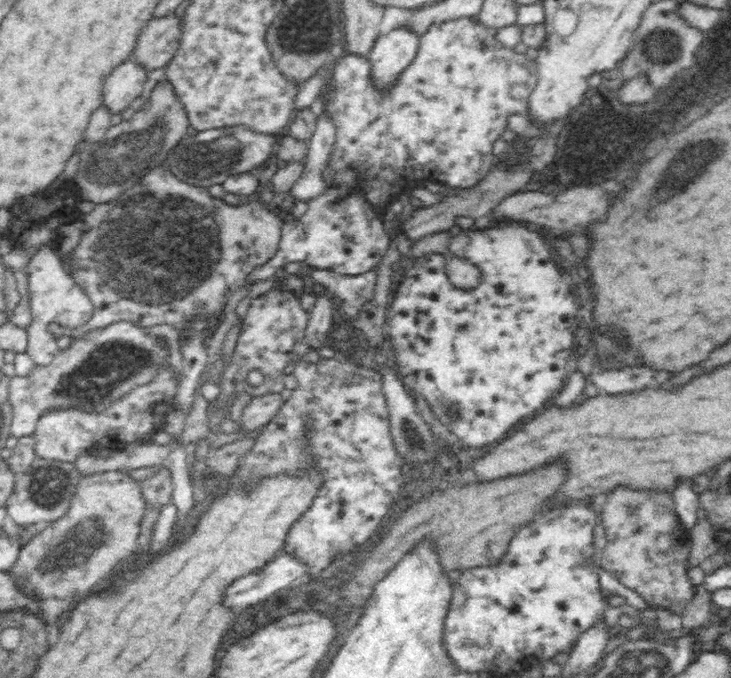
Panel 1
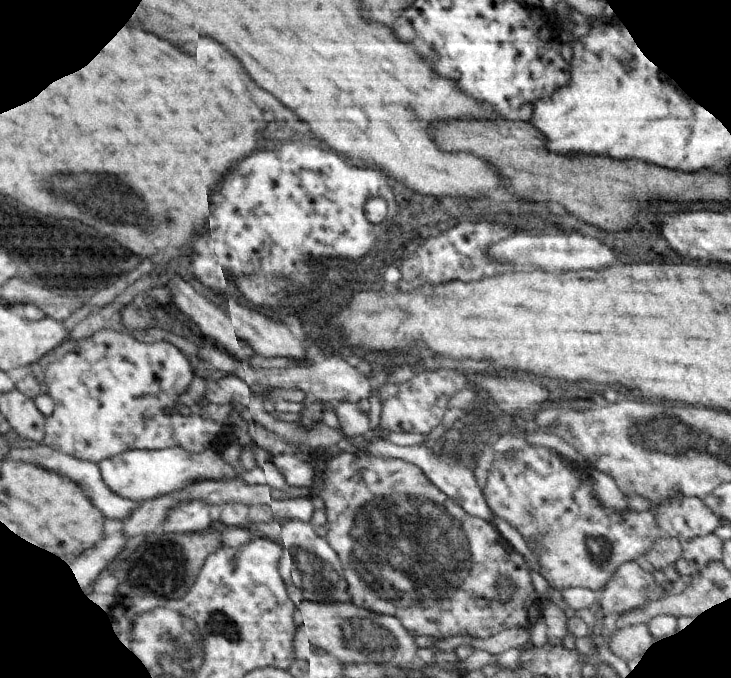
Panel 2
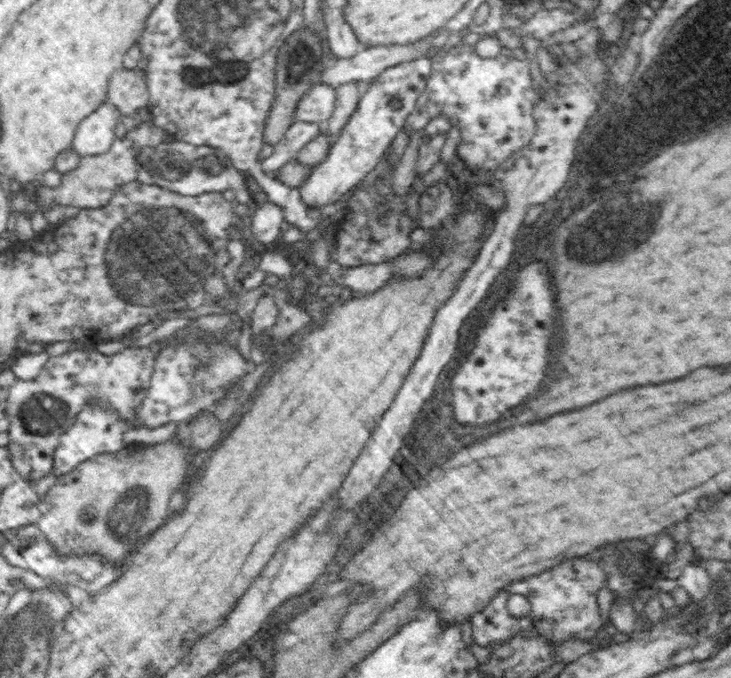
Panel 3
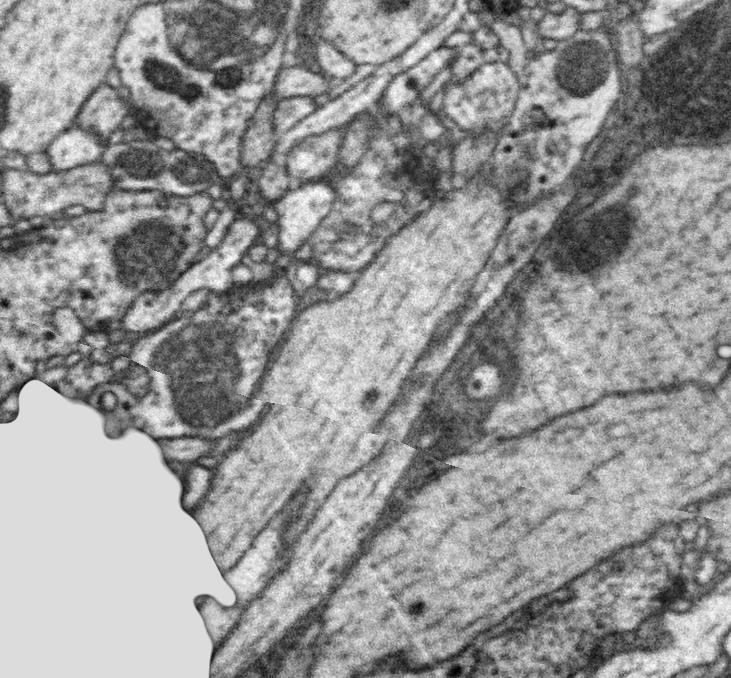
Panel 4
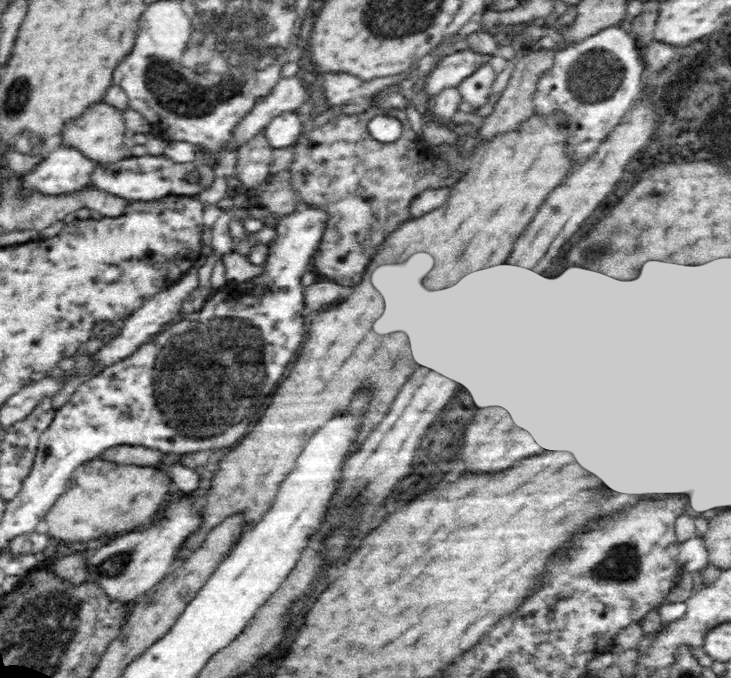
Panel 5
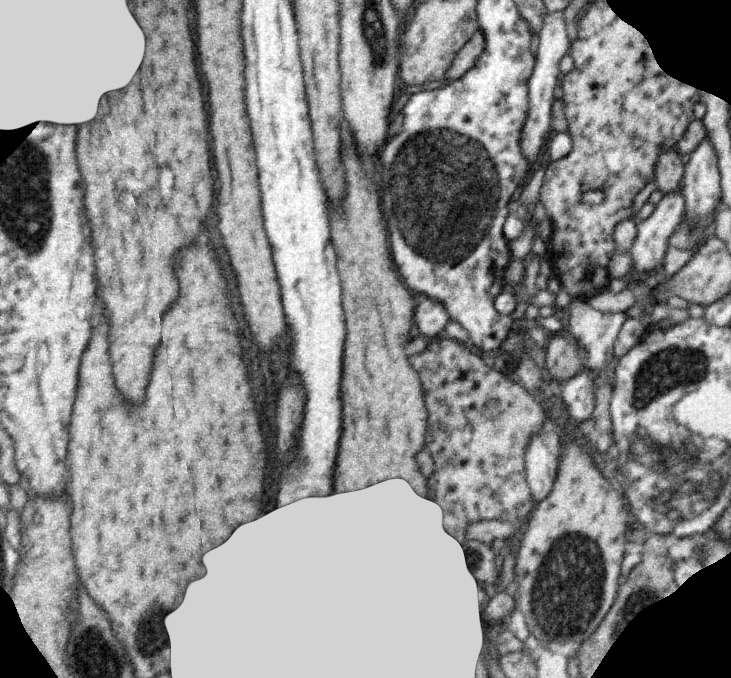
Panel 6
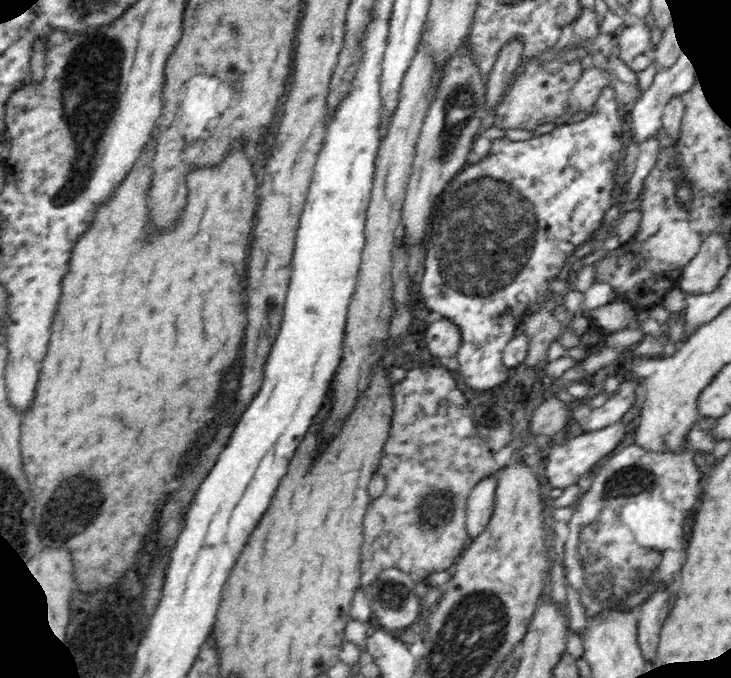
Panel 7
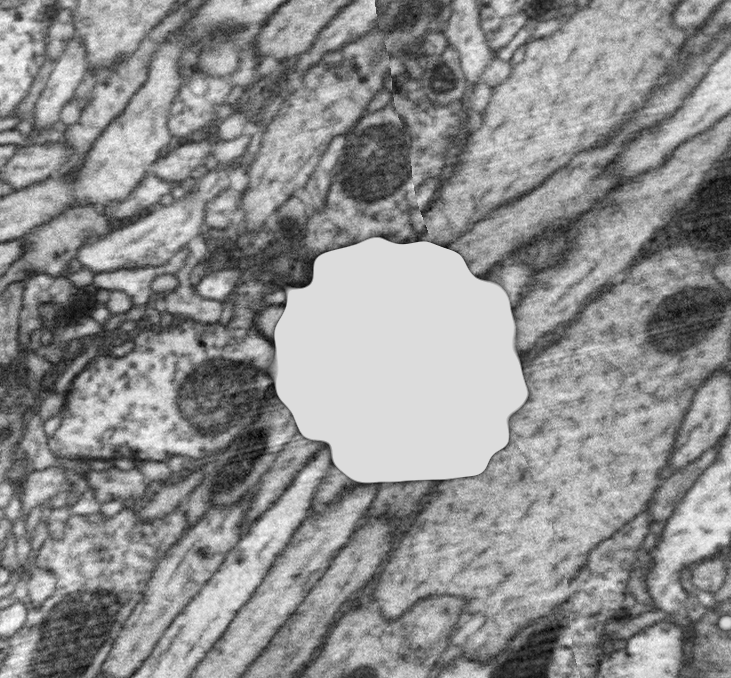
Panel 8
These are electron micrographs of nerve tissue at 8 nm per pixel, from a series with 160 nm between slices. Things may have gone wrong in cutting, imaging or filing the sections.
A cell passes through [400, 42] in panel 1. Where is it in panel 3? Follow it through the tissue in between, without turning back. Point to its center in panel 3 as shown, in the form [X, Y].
[379, 118]

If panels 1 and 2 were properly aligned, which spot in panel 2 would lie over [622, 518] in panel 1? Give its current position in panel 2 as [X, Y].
[369, 15]

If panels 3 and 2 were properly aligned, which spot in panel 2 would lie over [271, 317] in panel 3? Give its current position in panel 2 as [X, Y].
[399, 419]

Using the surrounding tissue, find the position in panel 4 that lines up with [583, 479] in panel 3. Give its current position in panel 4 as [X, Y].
[574, 477]

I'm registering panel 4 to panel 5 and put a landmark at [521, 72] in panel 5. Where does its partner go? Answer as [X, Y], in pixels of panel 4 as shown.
[512, 70]

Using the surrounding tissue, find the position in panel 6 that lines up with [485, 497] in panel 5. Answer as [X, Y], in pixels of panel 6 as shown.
[168, 303]

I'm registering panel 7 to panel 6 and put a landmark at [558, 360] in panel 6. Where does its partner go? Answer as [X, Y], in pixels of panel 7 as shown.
[537, 435]

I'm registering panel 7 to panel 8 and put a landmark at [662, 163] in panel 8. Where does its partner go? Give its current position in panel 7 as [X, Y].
[163, 616]

